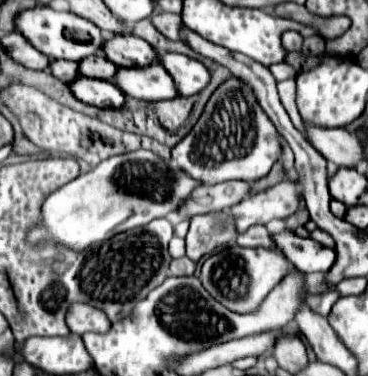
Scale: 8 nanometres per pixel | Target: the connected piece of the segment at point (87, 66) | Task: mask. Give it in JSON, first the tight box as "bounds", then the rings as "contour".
{"bounds":[79,53,117,81],"contour":[[[95,53],[95,55],[85,57],[85,59],[79,61],[79,75],[83,75],[83,77],[113,81],[115,71],[117,71],[117,65],[107,61],[101,53]]]}

